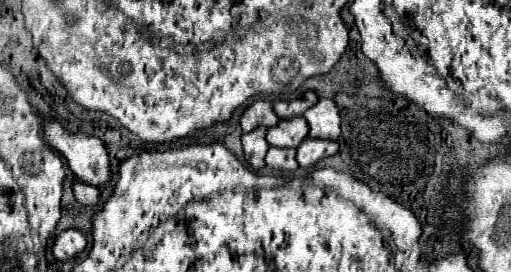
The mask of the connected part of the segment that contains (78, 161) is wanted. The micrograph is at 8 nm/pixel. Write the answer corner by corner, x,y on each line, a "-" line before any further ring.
56,119
44,123
44,135
48,143
68,159
68,167
80,183
100,189
108,187
112,171
104,141
82,133
68,133

